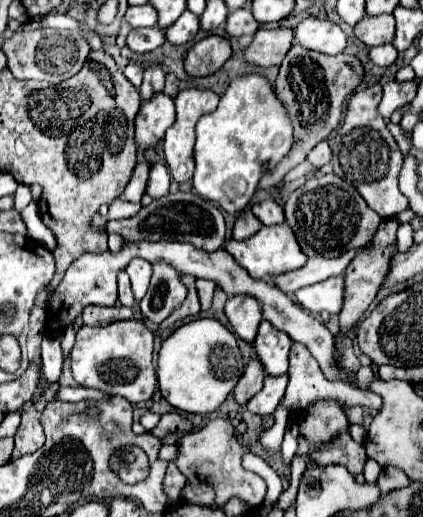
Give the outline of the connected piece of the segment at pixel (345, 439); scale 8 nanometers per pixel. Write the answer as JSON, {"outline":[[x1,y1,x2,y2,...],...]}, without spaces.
{"outline":[[348,428,346,432,338,434,330,444,314,450,310,456,319,466,340,464,345,466,352,475,362,473,366,462,364,446,352,440]]}

